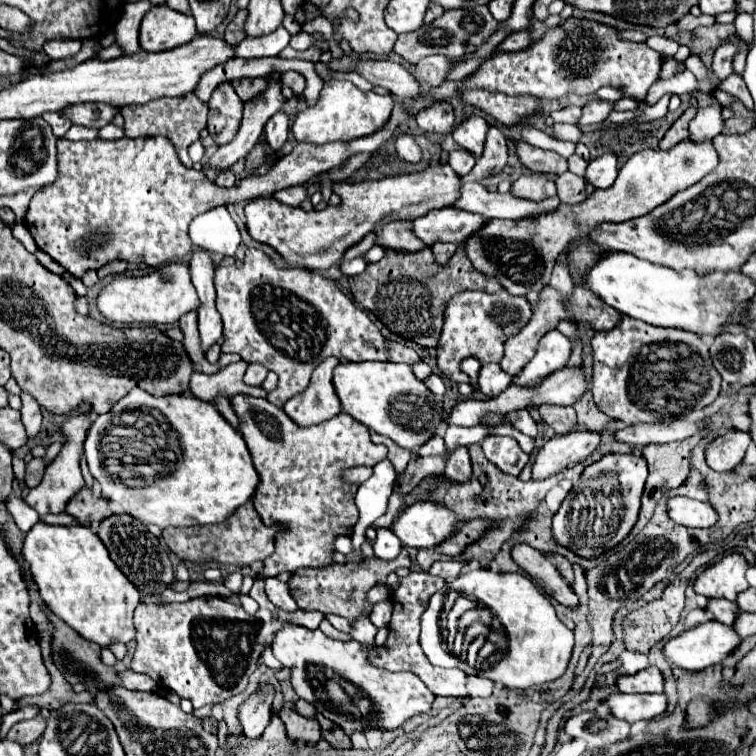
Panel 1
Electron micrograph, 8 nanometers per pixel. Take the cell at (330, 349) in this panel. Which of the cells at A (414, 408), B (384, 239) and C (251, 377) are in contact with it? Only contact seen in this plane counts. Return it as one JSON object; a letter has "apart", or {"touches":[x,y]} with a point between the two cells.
{"A":{"touches":[369,360]},"B":"apart","C":{"touches":[260,363]}}

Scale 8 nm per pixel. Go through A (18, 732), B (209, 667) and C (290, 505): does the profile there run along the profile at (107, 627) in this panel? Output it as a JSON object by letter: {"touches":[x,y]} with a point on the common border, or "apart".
{"A":"apart","B":{"touches":[133,623]},"C":"apart"}

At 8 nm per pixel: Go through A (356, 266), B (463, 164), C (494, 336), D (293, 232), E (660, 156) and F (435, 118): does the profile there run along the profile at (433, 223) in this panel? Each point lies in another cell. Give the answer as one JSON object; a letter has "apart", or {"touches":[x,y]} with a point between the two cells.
{"A":"apart","B":"apart","C":"apart","D":{"touches":[430,211]},"E":{"touches":[476,231]},"F":"apart"}

